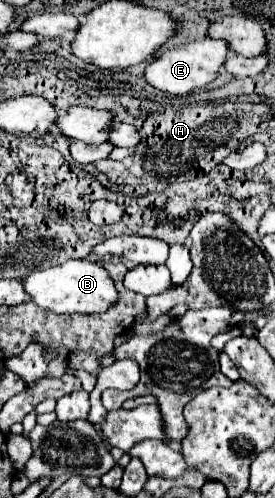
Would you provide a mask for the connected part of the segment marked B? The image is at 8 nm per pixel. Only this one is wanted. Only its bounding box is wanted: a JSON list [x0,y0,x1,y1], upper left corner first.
[25,260,119,314]

